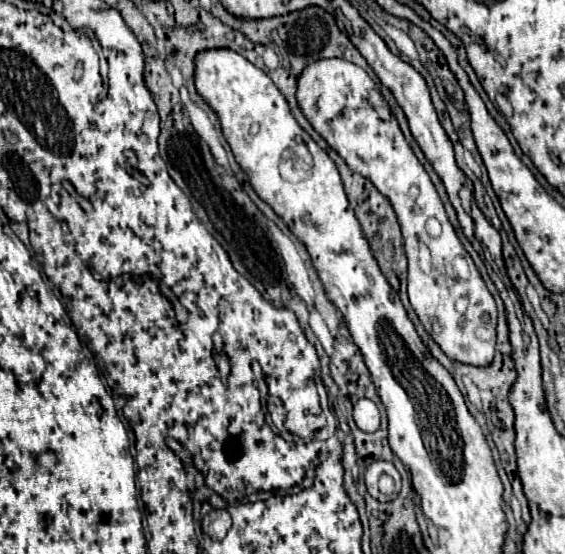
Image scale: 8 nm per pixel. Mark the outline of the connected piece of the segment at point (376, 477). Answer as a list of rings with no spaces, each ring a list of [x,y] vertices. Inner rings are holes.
[[[375,461],[365,471],[365,485],[367,485],[367,491],[371,493],[371,497],[375,497],[379,501],[391,501],[401,491],[401,477],[399,477],[397,469],[393,467],[393,463],[389,463],[389,461]],[[383,475],[387,475],[387,477],[393,479],[393,491],[389,495],[385,495],[381,491],[381,487],[379,487],[379,481],[381,481]]]

